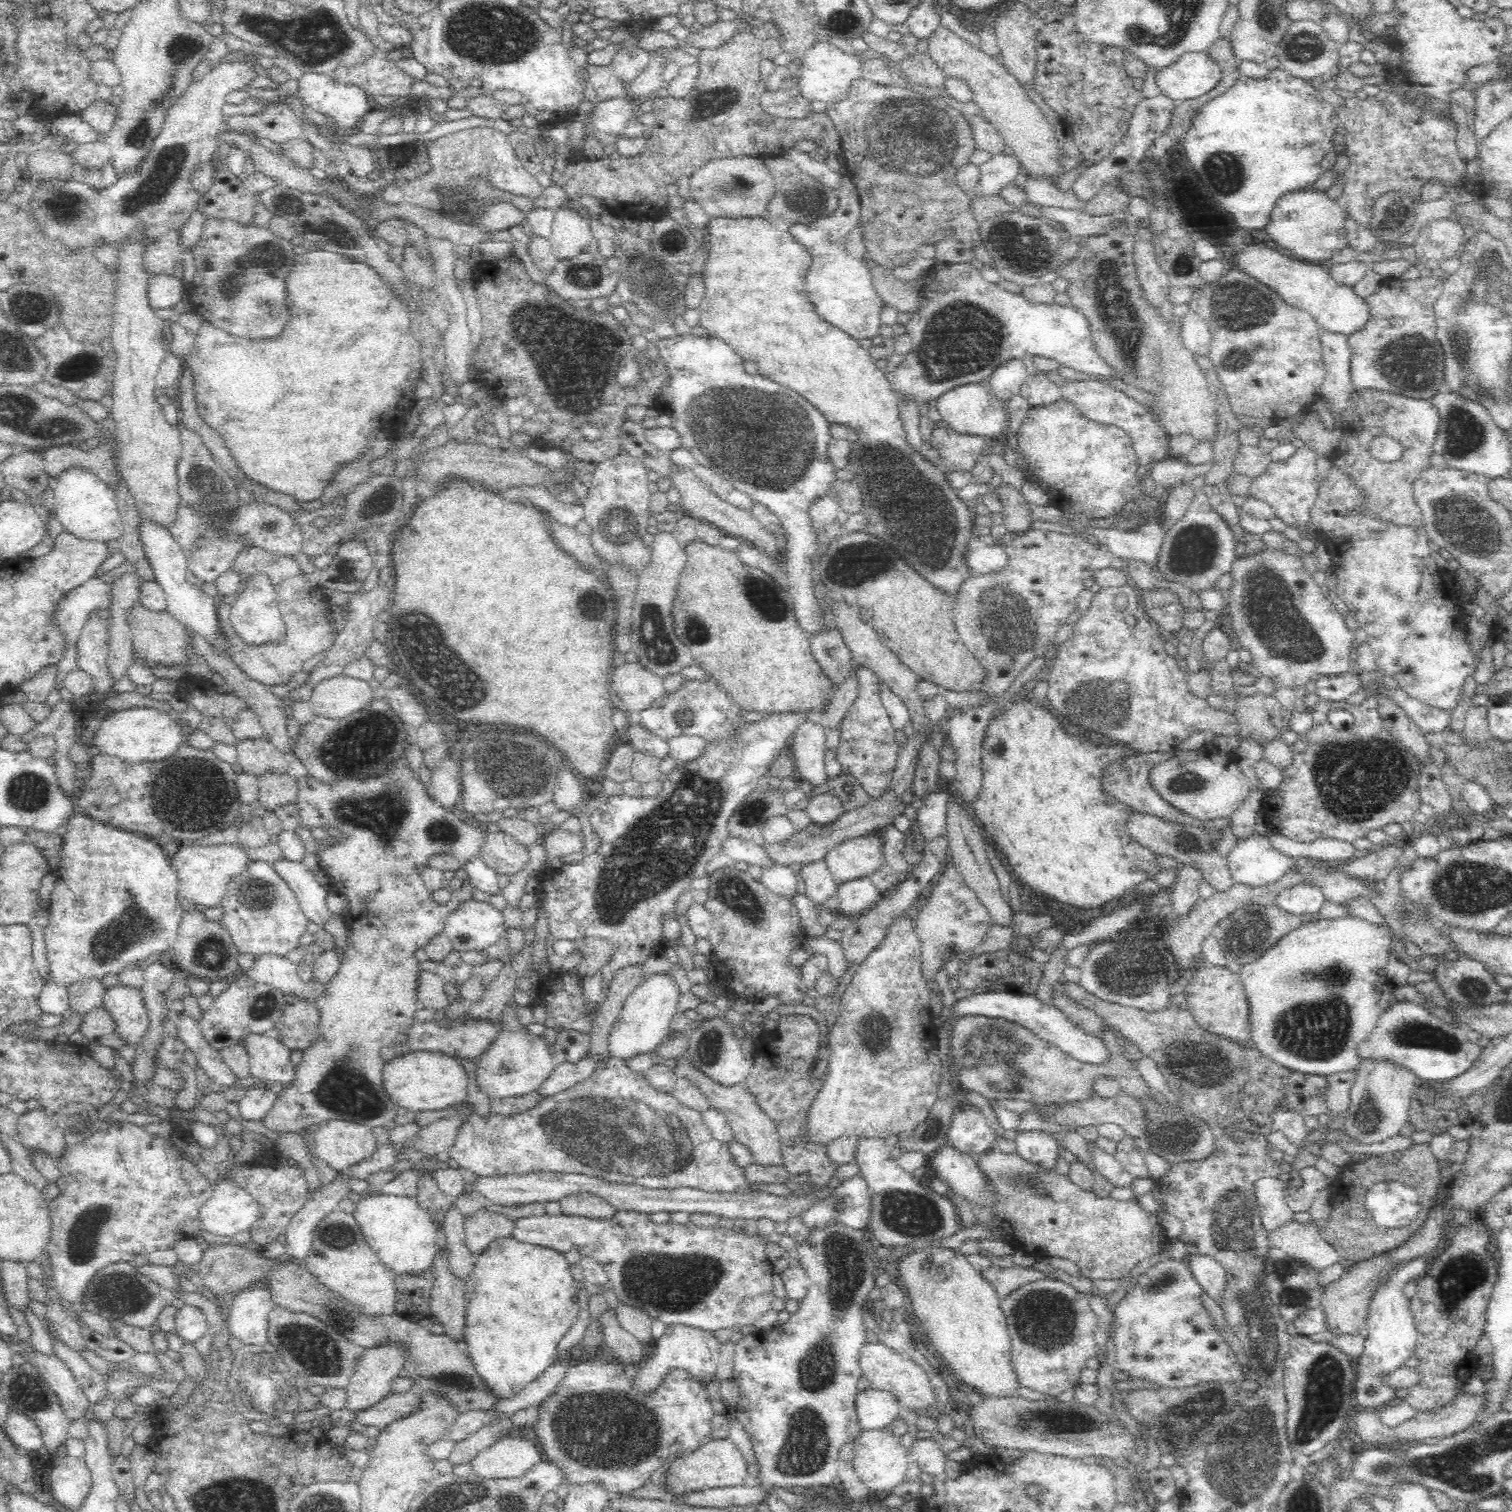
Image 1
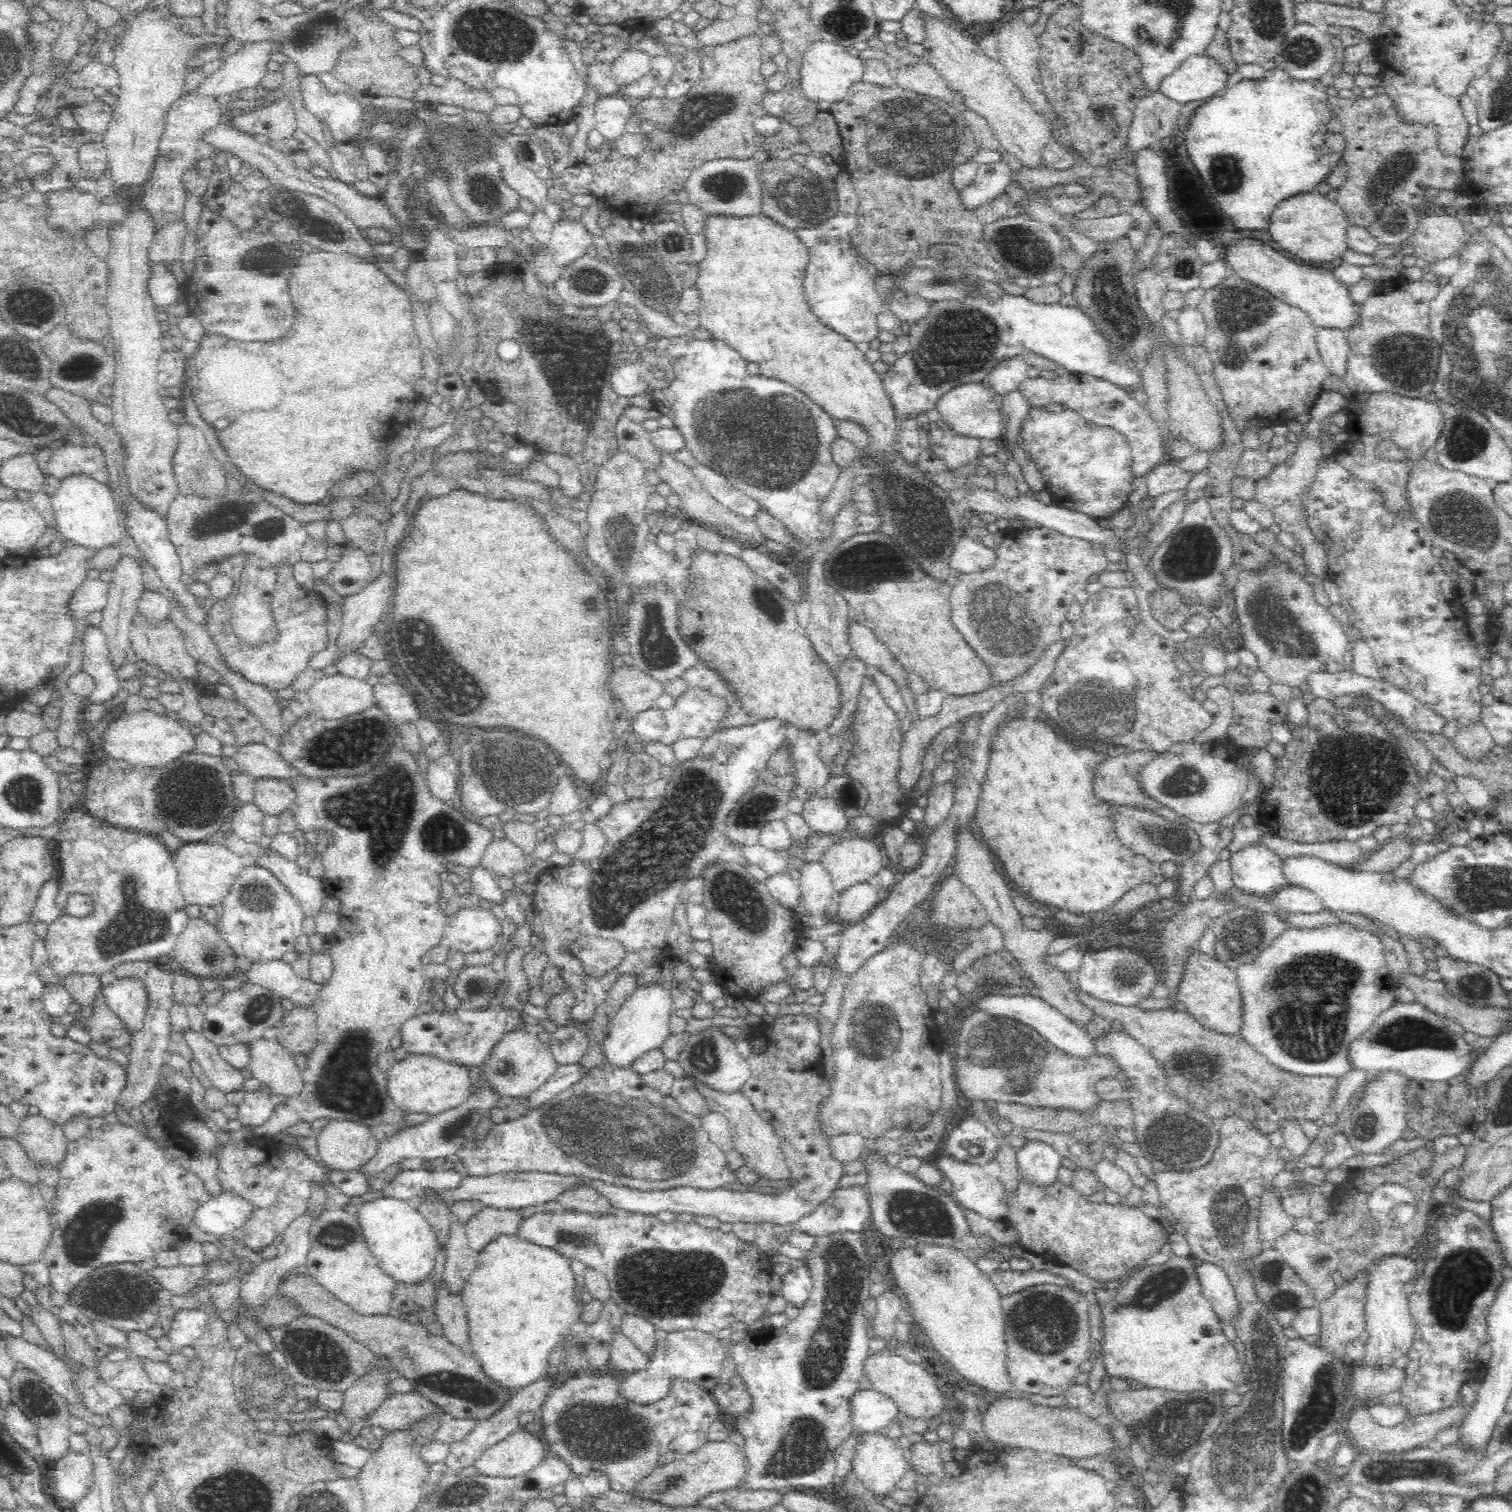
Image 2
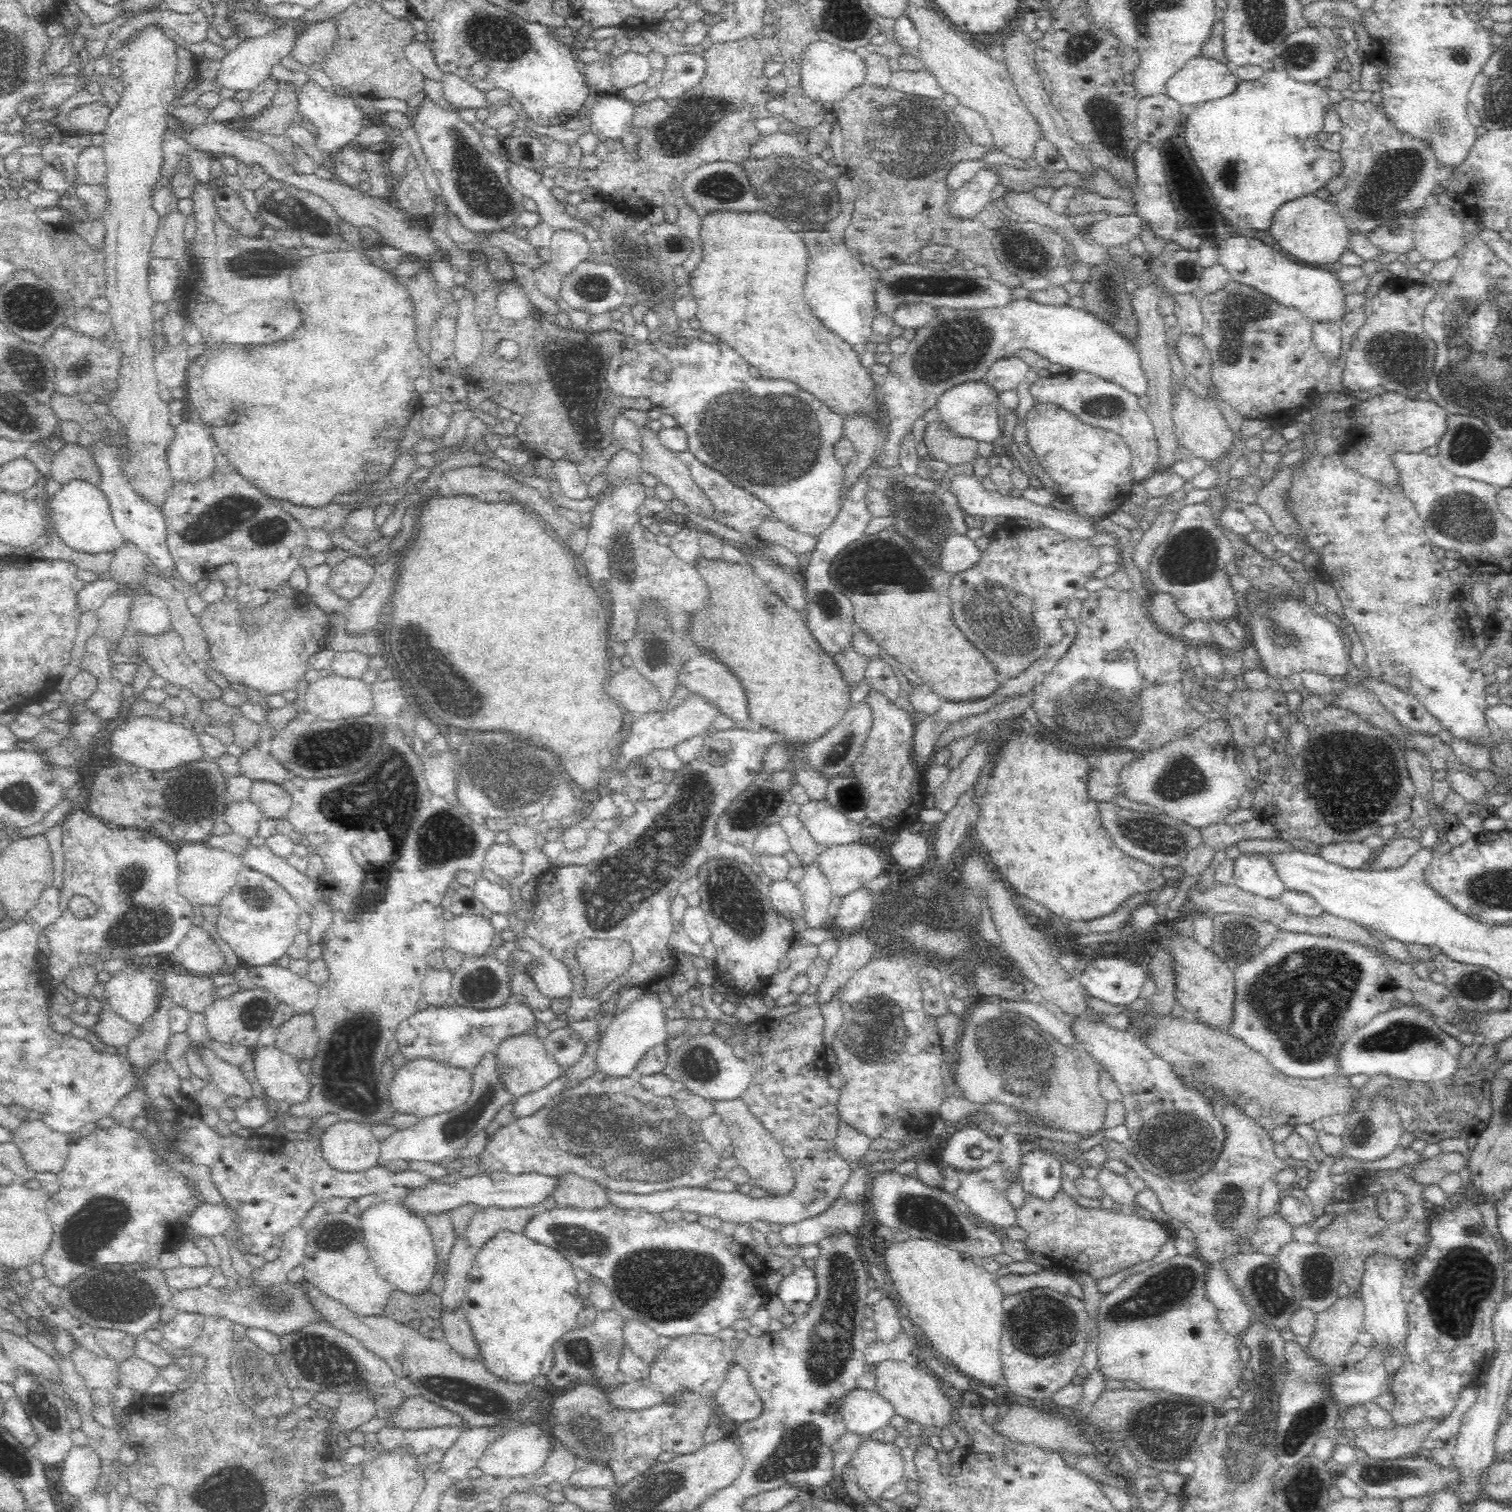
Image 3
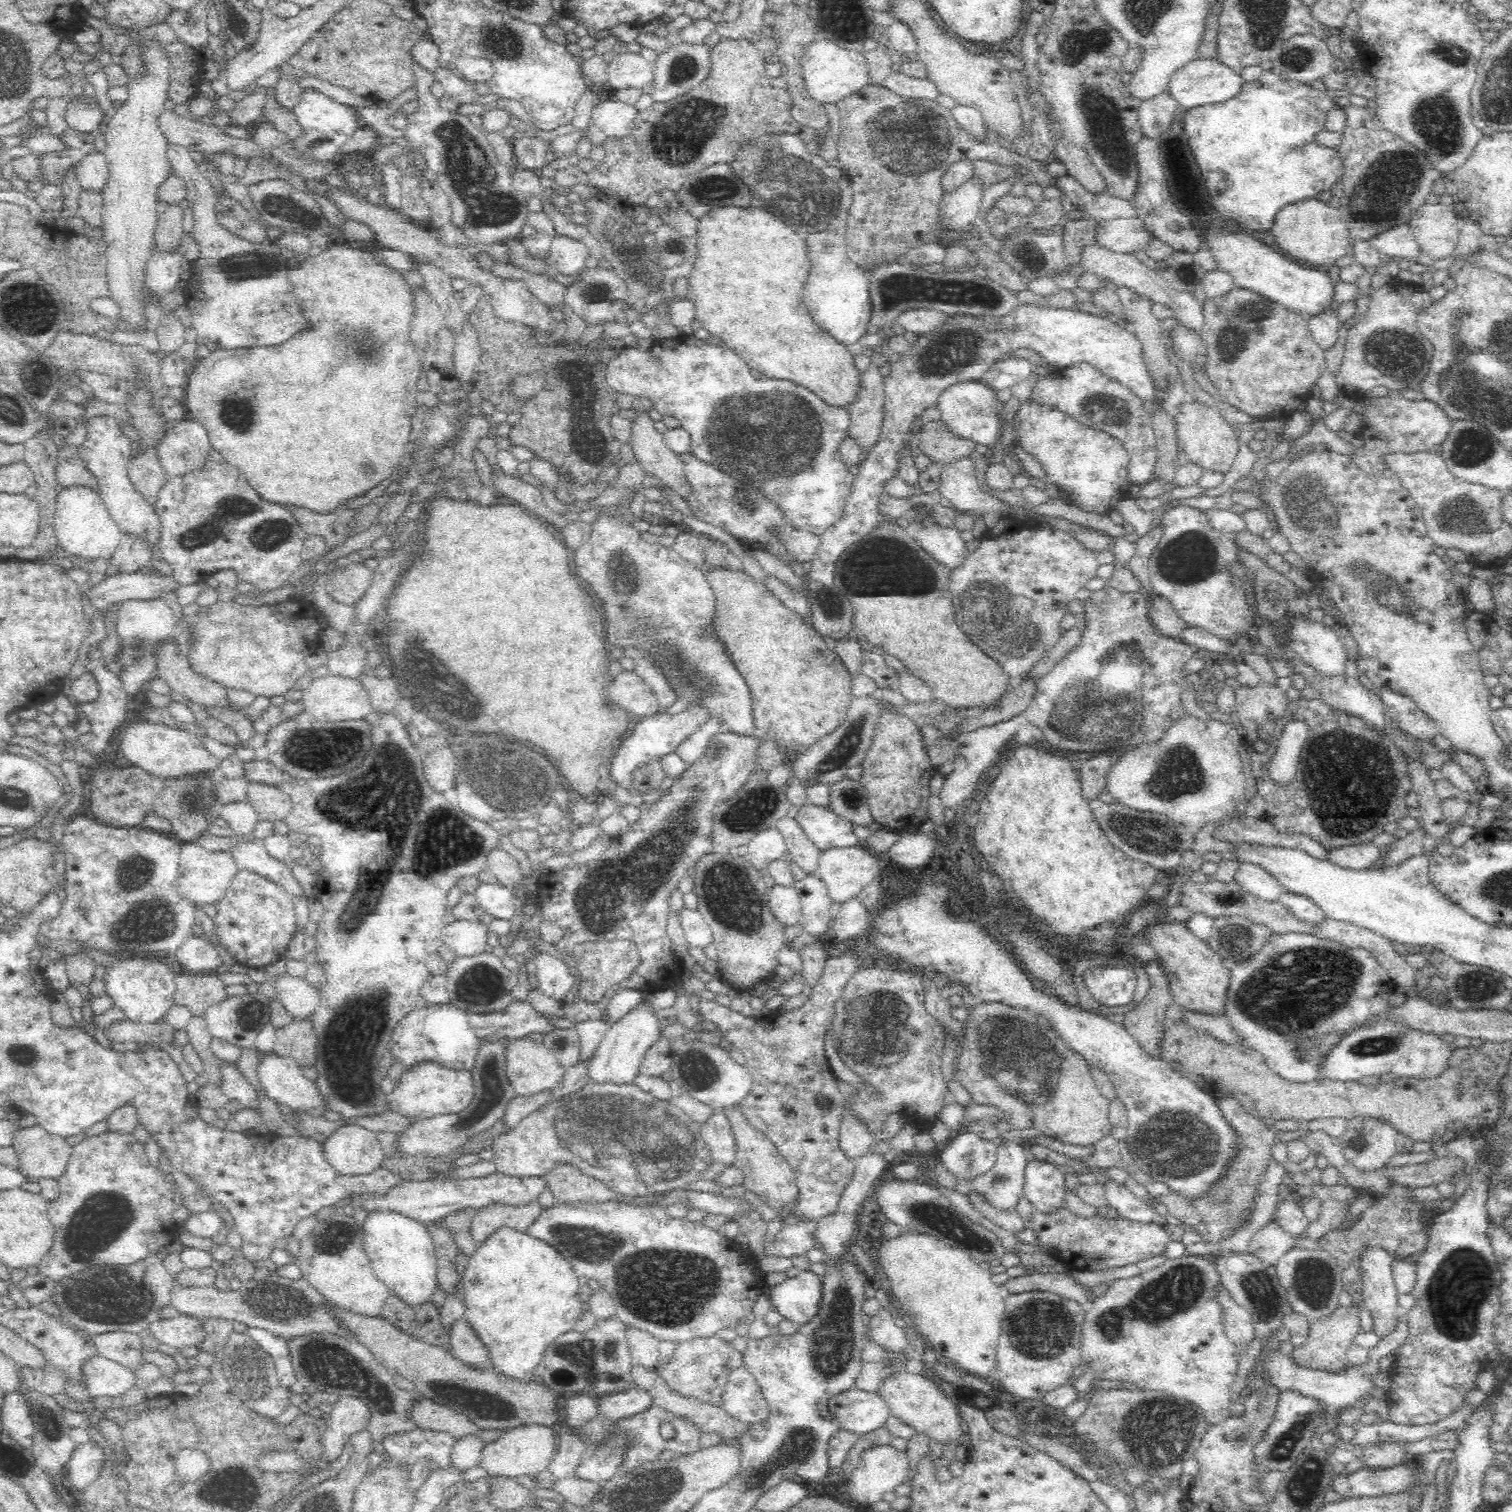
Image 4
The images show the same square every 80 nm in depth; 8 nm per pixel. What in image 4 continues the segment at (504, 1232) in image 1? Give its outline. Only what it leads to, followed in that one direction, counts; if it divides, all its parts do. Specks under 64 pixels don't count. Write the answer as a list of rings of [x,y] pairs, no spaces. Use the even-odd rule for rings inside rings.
[[[536,1199],[519,1204],[490,1203],[477,1209],[471,1224],[472,1236],[481,1242],[501,1226],[513,1226],[516,1230],[526,1231],[540,1216],[542,1209],[543,1206]]]

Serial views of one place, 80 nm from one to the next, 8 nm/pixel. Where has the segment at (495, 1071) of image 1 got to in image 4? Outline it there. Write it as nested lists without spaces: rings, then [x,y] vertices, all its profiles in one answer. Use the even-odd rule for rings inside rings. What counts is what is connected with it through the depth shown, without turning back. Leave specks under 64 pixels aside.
[[[526,1039],[508,1045],[507,1075],[516,1097],[552,1090],[565,1075],[565,1068],[543,1044]]]

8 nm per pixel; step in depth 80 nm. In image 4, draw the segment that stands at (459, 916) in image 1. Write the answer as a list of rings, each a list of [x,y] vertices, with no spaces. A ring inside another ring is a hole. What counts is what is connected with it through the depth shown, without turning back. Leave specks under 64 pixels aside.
[[[456,920],[446,926],[442,938],[456,956],[475,956],[483,954],[487,948],[488,927],[477,920]]]

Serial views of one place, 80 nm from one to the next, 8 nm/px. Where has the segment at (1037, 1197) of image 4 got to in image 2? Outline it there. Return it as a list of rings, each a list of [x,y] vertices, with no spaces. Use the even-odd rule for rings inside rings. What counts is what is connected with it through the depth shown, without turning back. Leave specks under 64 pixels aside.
[[[1027,1142],[1017,1155],[1017,1166],[1021,1180],[1036,1189],[1047,1192],[1049,1186],[1058,1182],[1058,1170],[1062,1167],[1062,1157],[1038,1142]]]

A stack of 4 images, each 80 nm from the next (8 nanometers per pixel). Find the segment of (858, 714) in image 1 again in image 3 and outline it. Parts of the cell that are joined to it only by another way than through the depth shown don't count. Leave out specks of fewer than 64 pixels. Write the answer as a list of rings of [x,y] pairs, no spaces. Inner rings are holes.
[[[872,690],[865,699],[872,705],[874,720],[864,752],[853,766],[856,777],[869,792],[868,820],[879,824],[886,832],[894,832],[920,825],[920,812],[926,802],[926,762],[919,762],[915,747],[916,724],[908,712],[892,704],[884,695]]]

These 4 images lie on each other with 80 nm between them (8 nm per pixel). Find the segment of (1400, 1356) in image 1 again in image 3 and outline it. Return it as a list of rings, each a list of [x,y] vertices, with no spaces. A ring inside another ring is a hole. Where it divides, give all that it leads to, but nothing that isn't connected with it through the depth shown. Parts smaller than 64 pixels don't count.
[[[1384,1252],[1368,1254],[1364,1260],[1364,1272],[1359,1292],[1365,1310],[1364,1330],[1374,1336],[1375,1345],[1383,1345],[1392,1352],[1404,1342],[1404,1338],[1407,1336],[1406,1304],[1400,1297],[1400,1290],[1402,1290],[1401,1263],[1404,1262]]]

